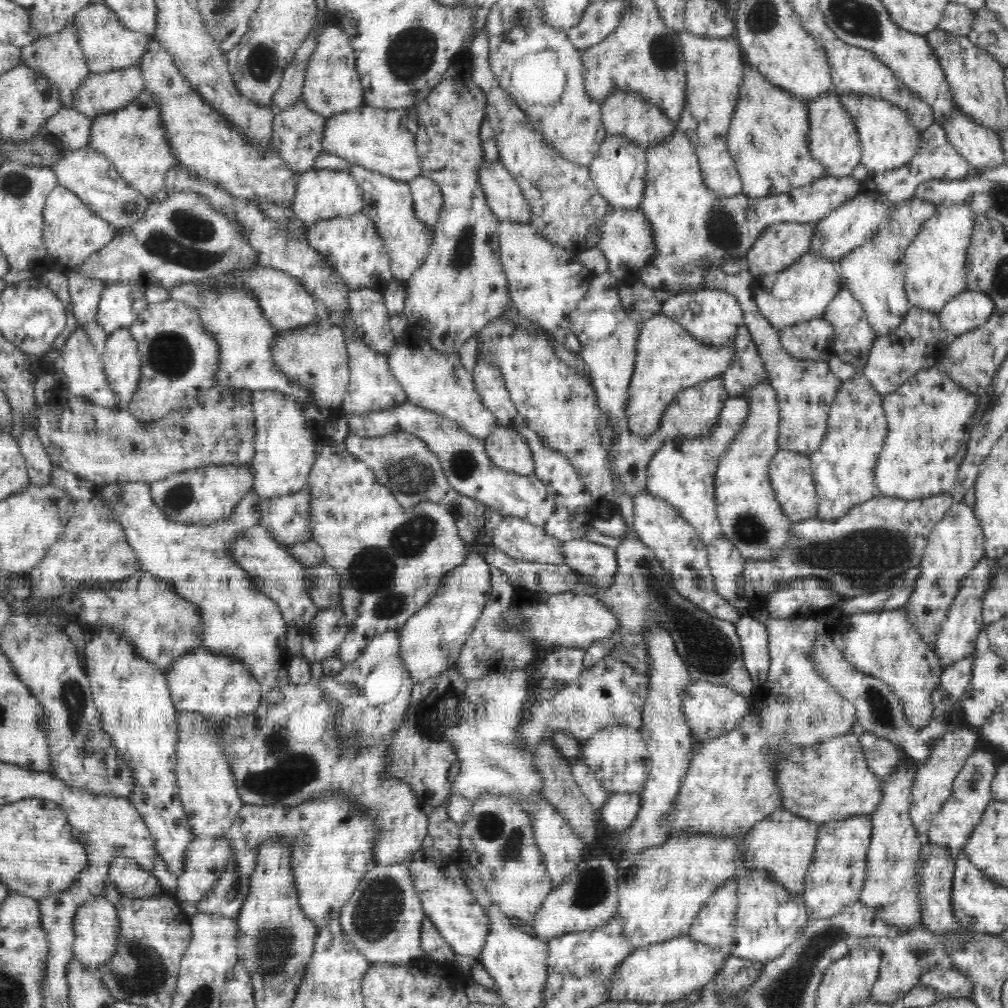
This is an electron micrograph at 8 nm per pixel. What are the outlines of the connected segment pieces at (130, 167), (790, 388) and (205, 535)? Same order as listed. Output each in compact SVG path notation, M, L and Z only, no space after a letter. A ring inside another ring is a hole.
M142 90L128 106L96 117L90 128L89 145L112 161L120 177L148 201L152 201L157 192L167 192L165 176L167 170L176 165L177 157L166 139L160 109L150 91Z
M712 268L710 274L704 276L702 287L708 289L724 289L734 295L743 312L743 324L748 327L752 341L758 349L760 359L769 375L769 383L779 400L780 414L778 449L798 451L804 455L811 455L820 448L820 444L828 434L828 420L830 406L839 394L843 382L832 374L827 362L816 362L810 359L792 357L783 347L779 331L772 326L754 300L752 290L756 278L747 270L740 270L735 275L726 274L720 268Z
M122 482L106 484L99 487L97 495L112 507L118 523L124 527L128 544L136 551L141 569L158 579L162 579L174 589L180 597L192 601L202 613L203 642L200 647L212 653L228 653L230 658L237 662L242 661L250 667L252 677L262 685L263 690L279 689L289 684L288 663L291 658L288 654L287 632L288 623L282 616L278 603L258 591L254 578L250 577L230 555L230 546L242 530L248 530L260 522L261 499L255 492L248 492L244 499L234 507L232 514L227 519L222 519L216 524L184 523L171 521L164 515L164 511L154 504L151 498L151 484L145 482Z

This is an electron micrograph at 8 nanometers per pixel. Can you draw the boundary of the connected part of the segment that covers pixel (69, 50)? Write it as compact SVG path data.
M73 24L30 45L22 46L21 64L35 70L47 79L50 85L57 88L64 106L72 105L74 92L78 90L80 84L86 80L90 73L77 34L73 31Z

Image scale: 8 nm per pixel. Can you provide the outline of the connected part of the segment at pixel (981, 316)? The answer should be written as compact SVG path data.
M967 289L936 313L944 329L956 337L984 324L995 311L994 301L984 291Z

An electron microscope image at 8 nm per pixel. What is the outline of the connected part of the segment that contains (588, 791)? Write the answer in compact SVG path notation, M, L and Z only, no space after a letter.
M578 757L570 765L576 784L582 789L582 793L588 798L593 808L600 813L601 808L610 796L610 792L601 785L600 779L596 773L592 772L584 759Z

